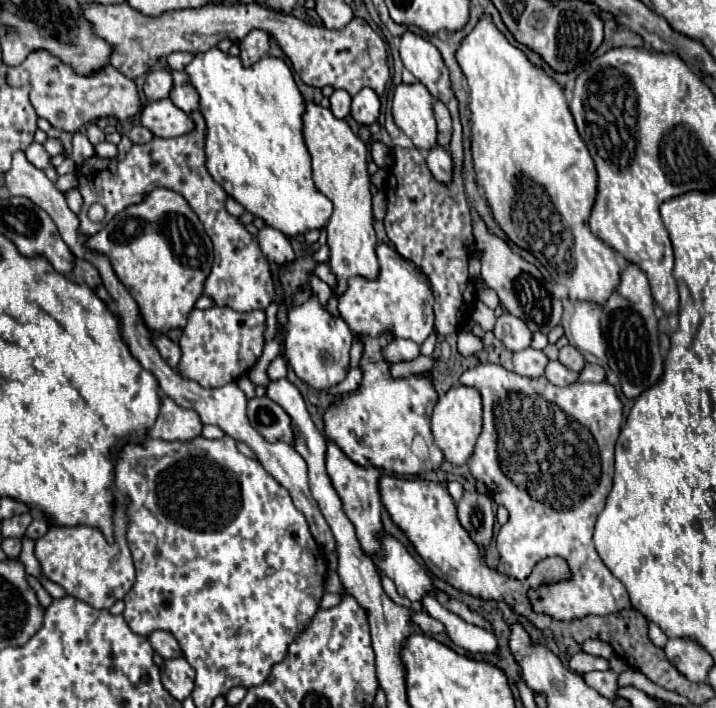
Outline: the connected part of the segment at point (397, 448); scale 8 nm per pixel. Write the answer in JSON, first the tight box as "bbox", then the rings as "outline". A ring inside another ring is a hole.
{"bbox":[323,335,443,475],"outline":[[[379,335],[377,339],[363,337],[363,381],[357,391],[325,411],[323,435],[333,439],[345,451],[345,455],[349,455],[349,459],[361,463],[363,467],[371,465],[381,471],[393,471],[397,475],[419,475],[423,471],[439,469],[443,463],[443,453],[433,445],[433,433],[429,425],[431,411],[437,403],[437,393],[429,375],[411,375],[407,379],[395,381],[389,377],[389,363],[383,359],[383,347],[391,339],[391,335]],[[417,435],[423,437],[427,445],[427,459],[419,459],[411,451],[413,439]]]}

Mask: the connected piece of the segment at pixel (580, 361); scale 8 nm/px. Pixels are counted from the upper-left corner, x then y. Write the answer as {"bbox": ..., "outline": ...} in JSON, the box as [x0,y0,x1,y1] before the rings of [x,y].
{"bbox":[559,345,587,373],"outline":[[[565,345],[565,347],[559,351],[559,361],[561,361],[565,367],[569,367],[569,369],[573,369],[573,371],[577,371],[577,373],[587,365],[583,353],[581,353],[577,347],[573,347],[573,345]]]}

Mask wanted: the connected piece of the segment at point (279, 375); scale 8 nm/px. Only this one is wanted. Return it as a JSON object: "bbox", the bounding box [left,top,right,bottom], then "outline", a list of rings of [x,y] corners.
{"bbox":[267,355,287,381],"outline":[[[281,355],[275,357],[273,363],[269,365],[267,373],[269,373],[269,379],[271,379],[271,381],[275,381],[275,379],[283,379],[283,377],[287,375],[287,361],[285,361],[285,357],[281,357]]]}

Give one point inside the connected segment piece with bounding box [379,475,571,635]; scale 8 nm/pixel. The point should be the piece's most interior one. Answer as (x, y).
(424, 511)

